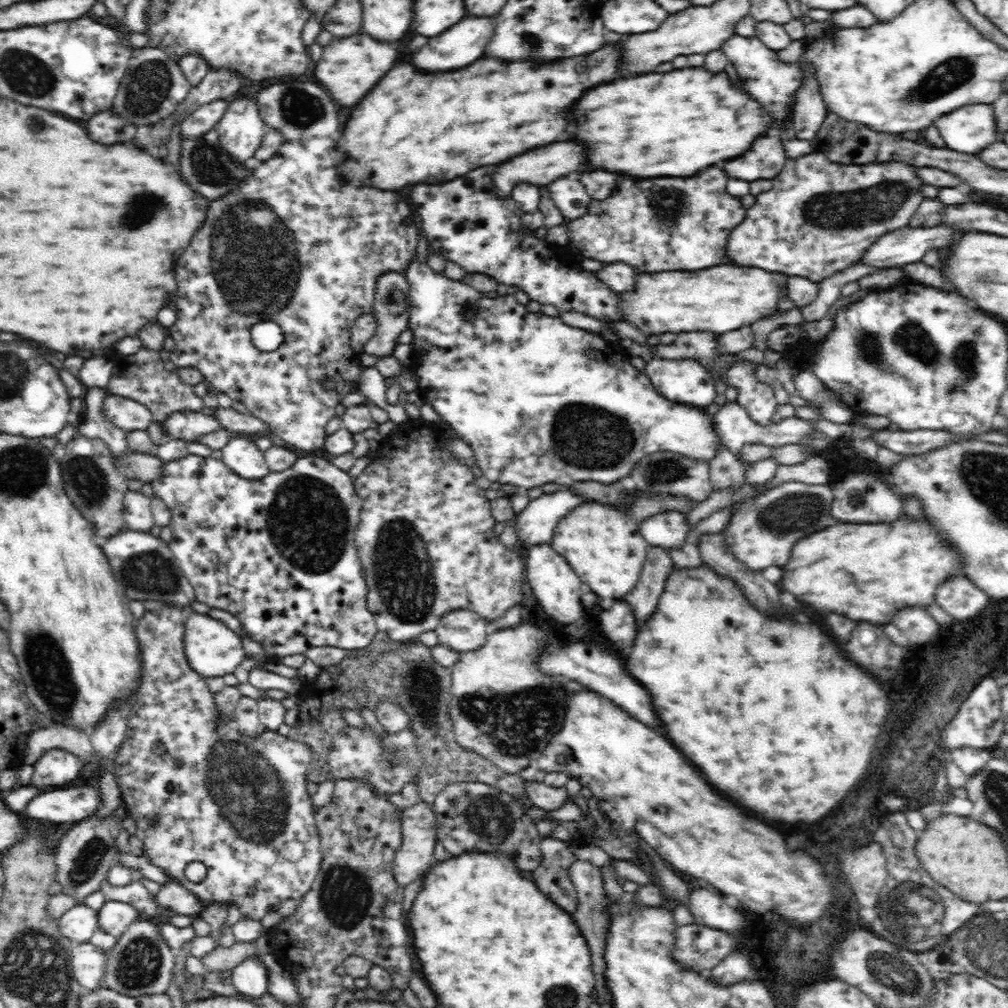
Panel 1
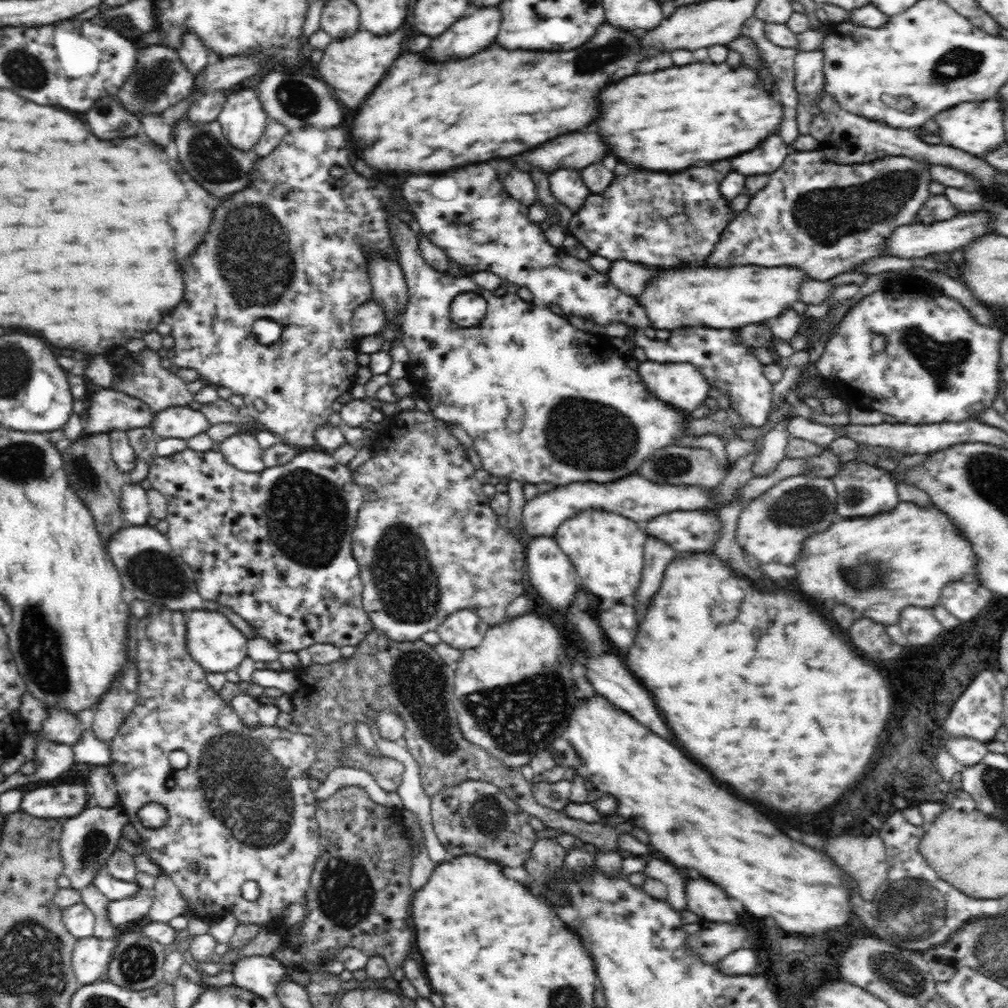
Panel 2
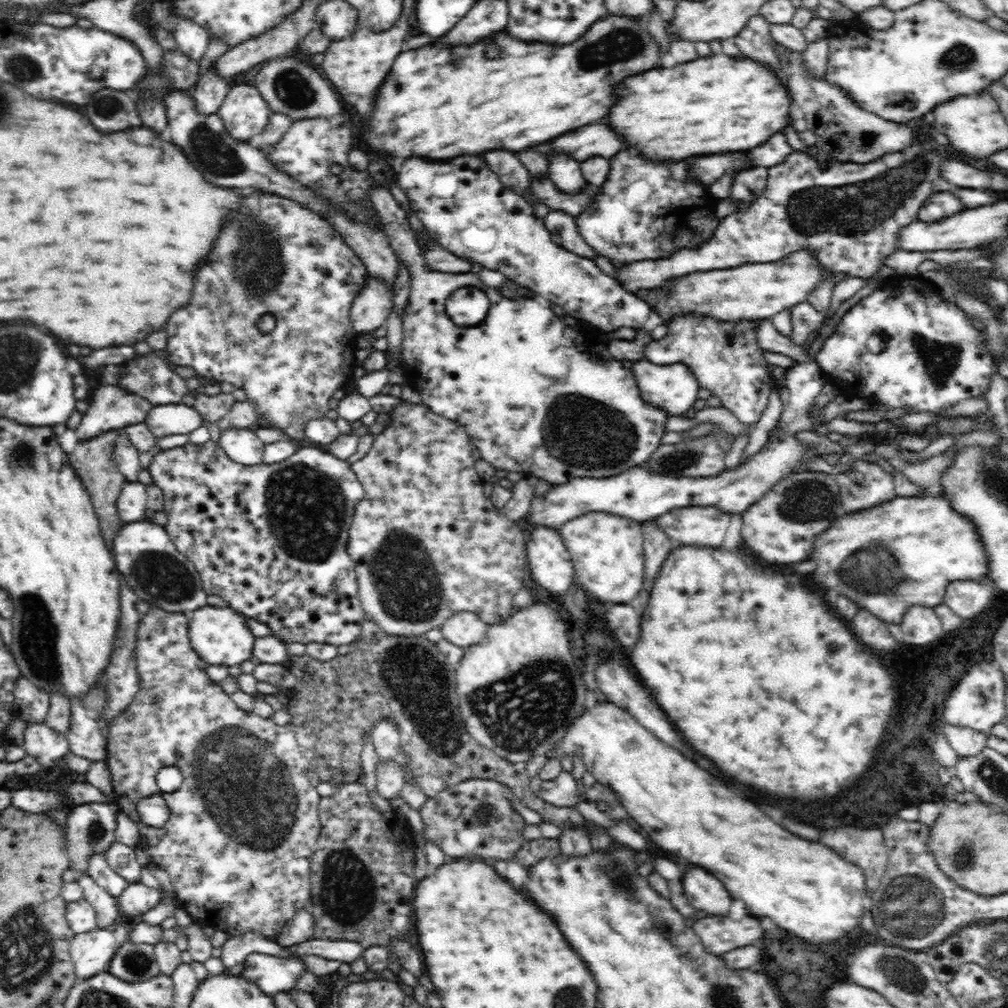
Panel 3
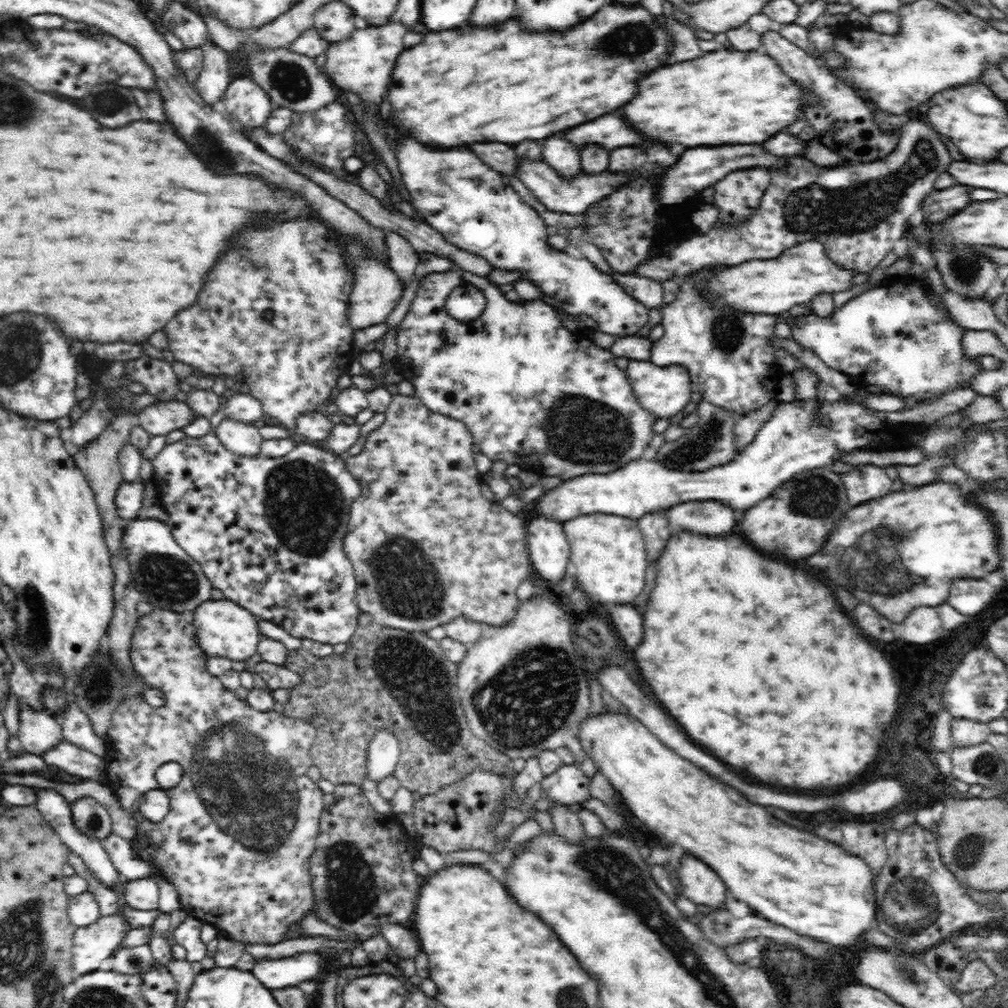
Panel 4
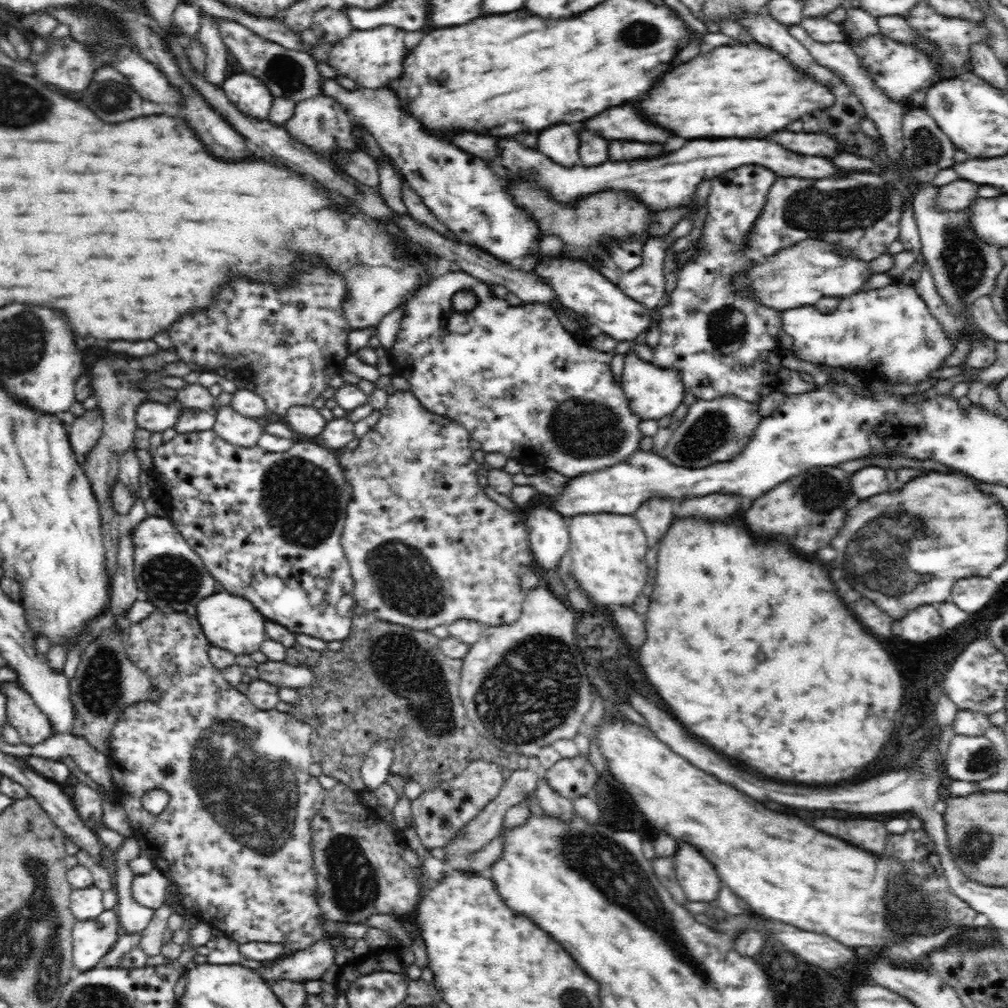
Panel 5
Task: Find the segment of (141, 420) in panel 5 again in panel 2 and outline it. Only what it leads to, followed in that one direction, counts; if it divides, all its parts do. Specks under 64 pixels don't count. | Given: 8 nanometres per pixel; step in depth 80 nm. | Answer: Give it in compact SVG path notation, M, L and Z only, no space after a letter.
M175 406L154 414L151 428L157 439L178 438L190 440L210 429L211 423L200 410Z

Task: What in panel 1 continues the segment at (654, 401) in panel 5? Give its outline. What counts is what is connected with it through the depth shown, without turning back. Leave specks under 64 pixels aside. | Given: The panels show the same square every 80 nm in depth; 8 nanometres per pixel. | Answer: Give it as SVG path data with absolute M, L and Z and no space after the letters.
M654 358L646 364L646 374L650 376L652 384L655 390L660 395L665 396L666 399L672 402L688 404L696 407L707 407L712 404L716 395L715 383L716 380L713 377L713 373L708 372L708 368L690 360L690 358L684 358L684 360L660 360L660 358Z

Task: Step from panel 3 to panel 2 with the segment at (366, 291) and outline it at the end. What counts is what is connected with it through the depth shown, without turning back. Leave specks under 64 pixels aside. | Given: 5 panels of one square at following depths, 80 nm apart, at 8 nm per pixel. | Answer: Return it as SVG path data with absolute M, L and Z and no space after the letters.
M374 296L363 305L358 305L353 312L352 330L358 341L380 333L384 326L386 326L386 315L384 315L382 305L374 300Z

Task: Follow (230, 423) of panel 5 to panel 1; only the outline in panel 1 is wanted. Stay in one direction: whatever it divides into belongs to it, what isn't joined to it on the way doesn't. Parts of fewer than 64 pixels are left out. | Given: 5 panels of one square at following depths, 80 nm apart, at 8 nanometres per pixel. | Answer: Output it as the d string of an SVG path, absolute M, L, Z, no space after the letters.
M234 438L221 451L224 464L244 479L263 479L272 472L265 462L265 454L256 447L255 442Z

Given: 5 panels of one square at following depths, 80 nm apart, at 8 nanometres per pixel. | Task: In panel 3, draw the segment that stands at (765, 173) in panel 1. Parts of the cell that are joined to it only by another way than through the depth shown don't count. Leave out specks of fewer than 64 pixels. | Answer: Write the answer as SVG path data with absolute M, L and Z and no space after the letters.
M776 134L764 142L762 146L758 146L746 154L746 158L750 162L748 169L754 167L772 168L772 166L784 162L784 158L792 151L792 147L788 145L788 140L782 134Z

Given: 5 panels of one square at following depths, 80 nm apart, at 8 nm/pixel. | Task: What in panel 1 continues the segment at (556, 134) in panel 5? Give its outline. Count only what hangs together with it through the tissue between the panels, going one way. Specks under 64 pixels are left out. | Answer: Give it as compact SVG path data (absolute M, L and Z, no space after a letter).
M564 176L552 182L548 190L552 203L562 213L566 223L580 220L584 215L591 215L591 198L578 180L570 180Z

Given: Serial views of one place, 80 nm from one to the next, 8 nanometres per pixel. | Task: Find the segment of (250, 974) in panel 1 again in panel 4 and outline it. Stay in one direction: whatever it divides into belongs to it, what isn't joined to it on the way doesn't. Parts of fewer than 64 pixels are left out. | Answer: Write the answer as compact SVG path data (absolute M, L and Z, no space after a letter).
M300 953L286 958L254 958L250 972L271 991L298 986L305 980L318 980L323 975L323 957L318 953Z

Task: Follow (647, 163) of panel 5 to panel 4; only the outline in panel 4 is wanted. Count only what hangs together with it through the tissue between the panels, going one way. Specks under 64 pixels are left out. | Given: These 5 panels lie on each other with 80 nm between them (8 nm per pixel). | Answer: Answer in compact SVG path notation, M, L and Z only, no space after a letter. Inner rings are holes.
M760 144L752 146L712 146L712 148L692 148L686 150L678 164L668 170L668 174L662 180L660 186L660 202L666 206L681 206L684 202L689 202L690 198L700 197L698 192L704 190L706 186L712 186L720 182L726 174L742 168L752 168L752 166L766 166L766 168L786 168L786 158L774 158L770 154L764 154ZM520 162L518 166L518 176L520 180L528 186L528 190L536 196L536 198L544 204L544 206L554 212L562 212L566 214L582 214L590 204L595 203L602 198L608 196L616 190L616 186L620 186L626 176L614 176L612 172L602 172L598 176L586 176L586 174L578 174L572 180L564 180L558 176L558 172L554 168L550 168L546 162Z

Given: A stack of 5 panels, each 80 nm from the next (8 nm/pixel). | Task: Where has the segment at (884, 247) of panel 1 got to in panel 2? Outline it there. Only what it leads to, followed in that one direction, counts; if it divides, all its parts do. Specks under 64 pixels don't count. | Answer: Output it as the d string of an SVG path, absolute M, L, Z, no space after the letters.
M976 212L976 214L956 216L952 220L934 222L934 224L930 225L916 224L913 222L907 226L900 226L886 240L886 250L882 252L880 257L897 256L919 261L922 257L928 256L931 253L934 255L941 252L956 254L962 249L962 246L966 246L974 238L980 238L980 236L988 234L987 223L990 220L992 218L988 214Z

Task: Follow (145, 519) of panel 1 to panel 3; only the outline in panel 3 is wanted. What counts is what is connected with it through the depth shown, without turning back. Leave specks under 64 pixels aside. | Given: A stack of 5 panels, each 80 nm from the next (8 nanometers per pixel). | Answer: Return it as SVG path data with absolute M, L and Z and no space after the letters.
M127 481L118 498L117 511L125 522L144 520L148 509L148 486L136 481Z

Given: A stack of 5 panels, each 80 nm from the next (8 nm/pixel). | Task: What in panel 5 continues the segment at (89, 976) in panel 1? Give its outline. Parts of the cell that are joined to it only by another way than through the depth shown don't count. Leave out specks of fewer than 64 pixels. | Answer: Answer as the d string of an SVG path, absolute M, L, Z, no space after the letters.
M104 910L96 920L76 922L71 936L73 968L78 972L94 969L110 954L122 933L116 910Z

